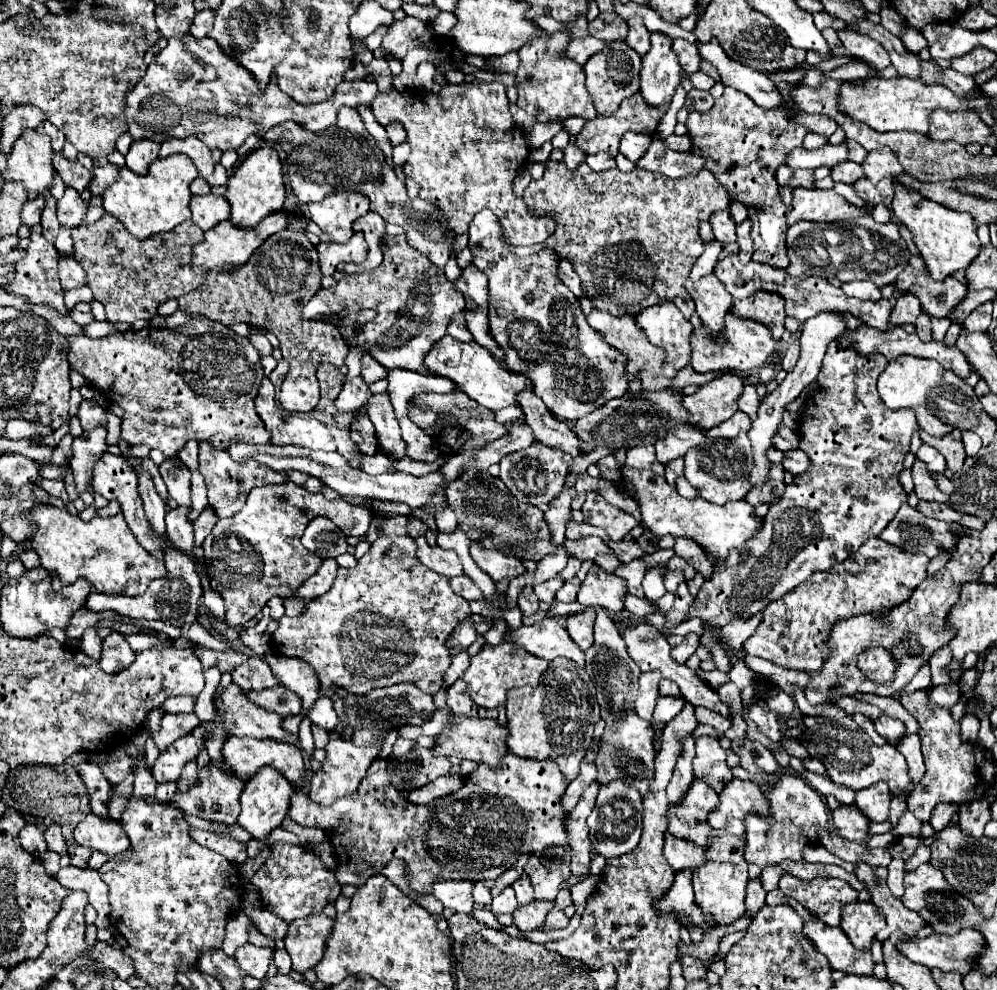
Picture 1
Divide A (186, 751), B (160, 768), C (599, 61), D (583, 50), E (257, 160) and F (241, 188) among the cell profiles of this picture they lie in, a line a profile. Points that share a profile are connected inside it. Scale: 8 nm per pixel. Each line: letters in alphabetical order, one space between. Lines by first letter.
A B
C
D
E F

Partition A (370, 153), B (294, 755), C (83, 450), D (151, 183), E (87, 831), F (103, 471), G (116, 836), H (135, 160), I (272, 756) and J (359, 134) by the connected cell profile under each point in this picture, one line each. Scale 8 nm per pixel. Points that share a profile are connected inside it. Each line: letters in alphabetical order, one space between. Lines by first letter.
A J
B I
C
D
E G
F
H

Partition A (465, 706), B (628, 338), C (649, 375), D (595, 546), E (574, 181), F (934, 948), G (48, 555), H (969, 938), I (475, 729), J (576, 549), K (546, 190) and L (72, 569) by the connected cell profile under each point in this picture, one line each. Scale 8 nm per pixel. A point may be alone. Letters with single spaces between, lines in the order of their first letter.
A
B C
D J
E K
F H
G L
I

